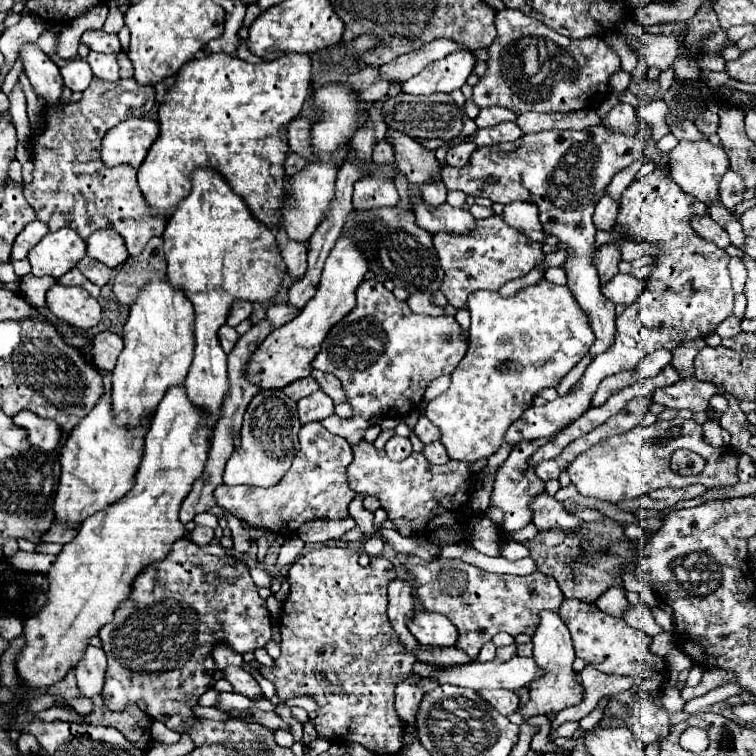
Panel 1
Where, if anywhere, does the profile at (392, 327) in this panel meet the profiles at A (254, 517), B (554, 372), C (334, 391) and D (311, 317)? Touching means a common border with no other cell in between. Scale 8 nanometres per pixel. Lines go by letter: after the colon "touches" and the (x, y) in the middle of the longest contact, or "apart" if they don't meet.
A: touches (335, 434)
B: touches (461, 359)
C: touches (337, 378)
D: touches (337, 322)

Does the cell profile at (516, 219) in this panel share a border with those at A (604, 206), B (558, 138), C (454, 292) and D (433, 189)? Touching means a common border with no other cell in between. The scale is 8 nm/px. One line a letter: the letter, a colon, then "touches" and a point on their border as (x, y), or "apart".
A: apart
B: touches (538, 213)
C: touches (519, 231)
D: apart

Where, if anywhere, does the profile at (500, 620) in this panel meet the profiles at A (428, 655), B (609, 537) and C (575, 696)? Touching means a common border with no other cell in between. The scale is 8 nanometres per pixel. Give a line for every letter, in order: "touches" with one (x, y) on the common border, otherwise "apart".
A: touches (463, 651)
B: touches (554, 579)
C: touches (538, 618)

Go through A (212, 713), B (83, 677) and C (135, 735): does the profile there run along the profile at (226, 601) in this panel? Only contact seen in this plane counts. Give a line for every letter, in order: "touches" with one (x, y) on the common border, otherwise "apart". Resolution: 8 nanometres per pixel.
A: touches (193, 710)
B: touches (106, 668)
C: touches (110, 708)

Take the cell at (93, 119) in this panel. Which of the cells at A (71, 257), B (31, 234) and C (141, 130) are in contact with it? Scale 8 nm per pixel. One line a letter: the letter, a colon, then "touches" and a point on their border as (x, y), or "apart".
A: touches (70, 228)
B: touches (44, 223)
C: touches (105, 135)

